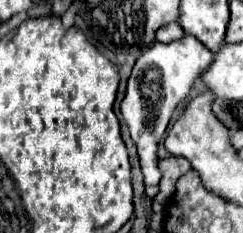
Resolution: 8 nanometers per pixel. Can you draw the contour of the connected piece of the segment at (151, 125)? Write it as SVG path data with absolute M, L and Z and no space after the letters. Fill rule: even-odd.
M185 34L181 40L163 44L155 42L133 66L125 100L121 102L121 114L129 126L129 134L133 144L137 146L139 166L147 186L155 186L161 180L157 146L165 136L167 124L175 112L175 108L189 96L195 80L203 76L205 68L213 62L211 50L207 50L195 36Z

